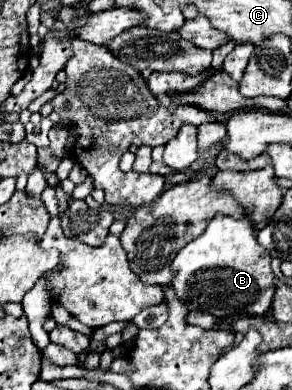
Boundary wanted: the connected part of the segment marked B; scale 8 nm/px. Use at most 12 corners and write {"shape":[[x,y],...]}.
{"shape":[[213,217],[171,287],[223,319],[273,305],[271,255],[249,219]]}

